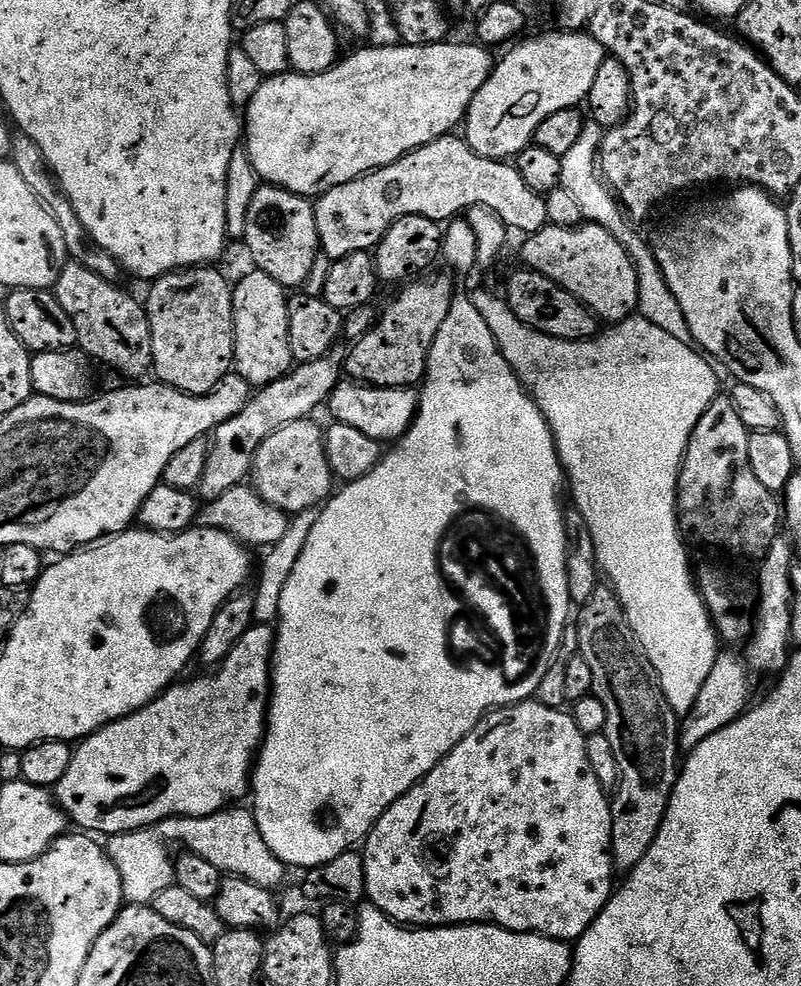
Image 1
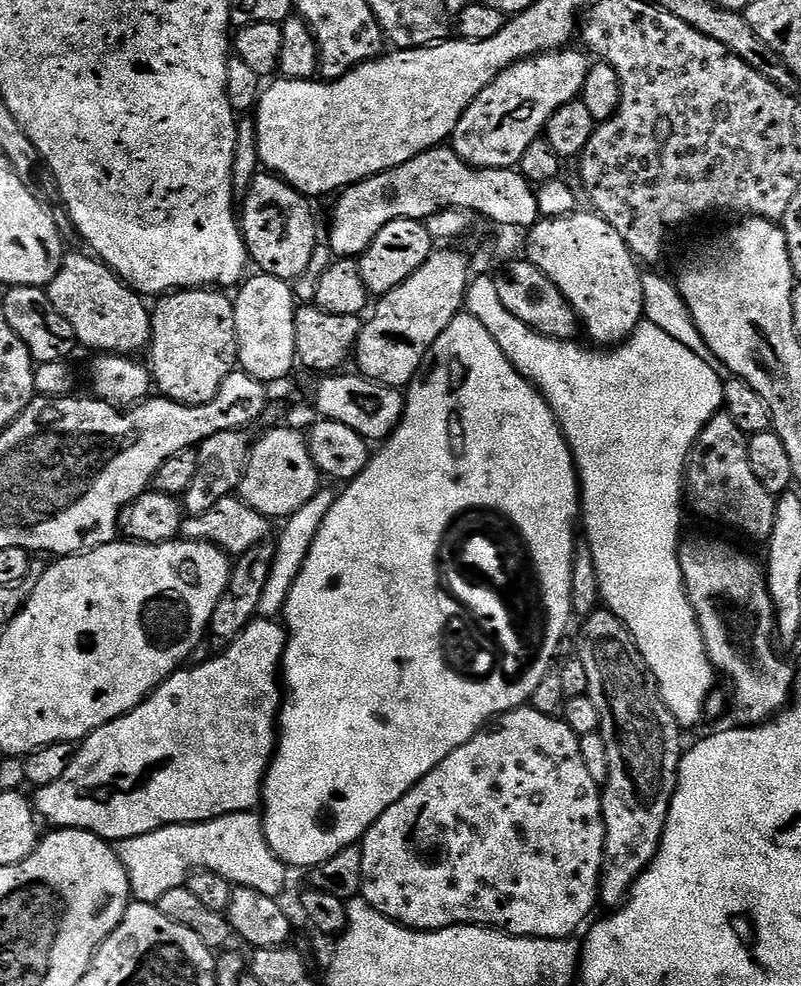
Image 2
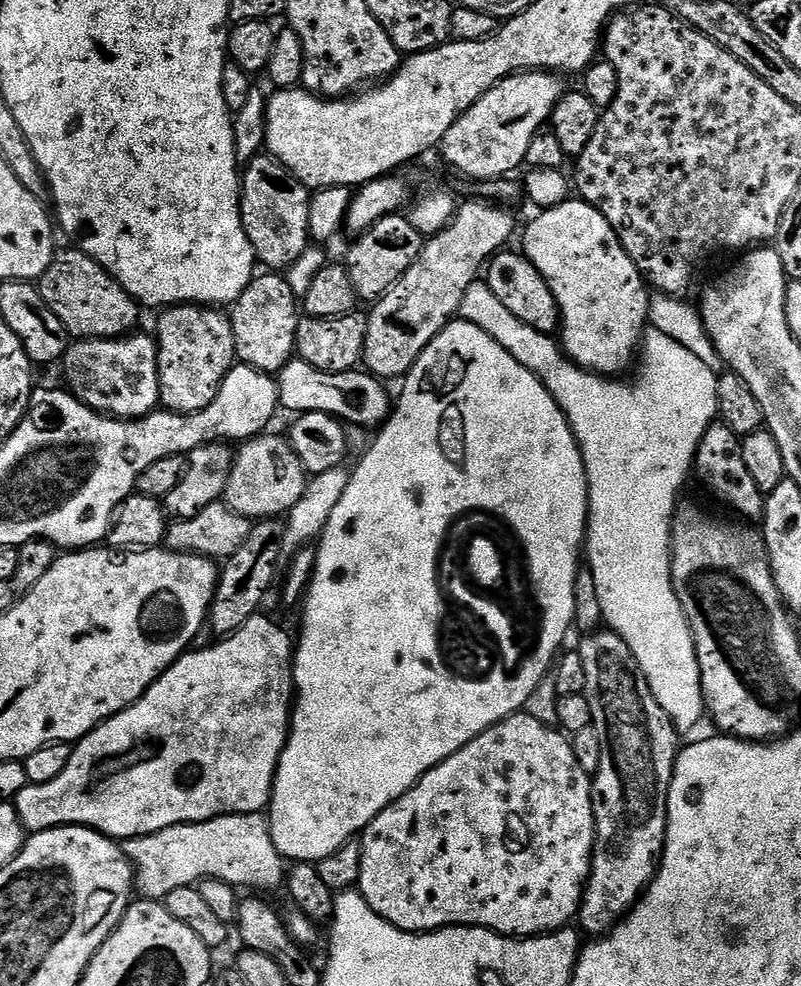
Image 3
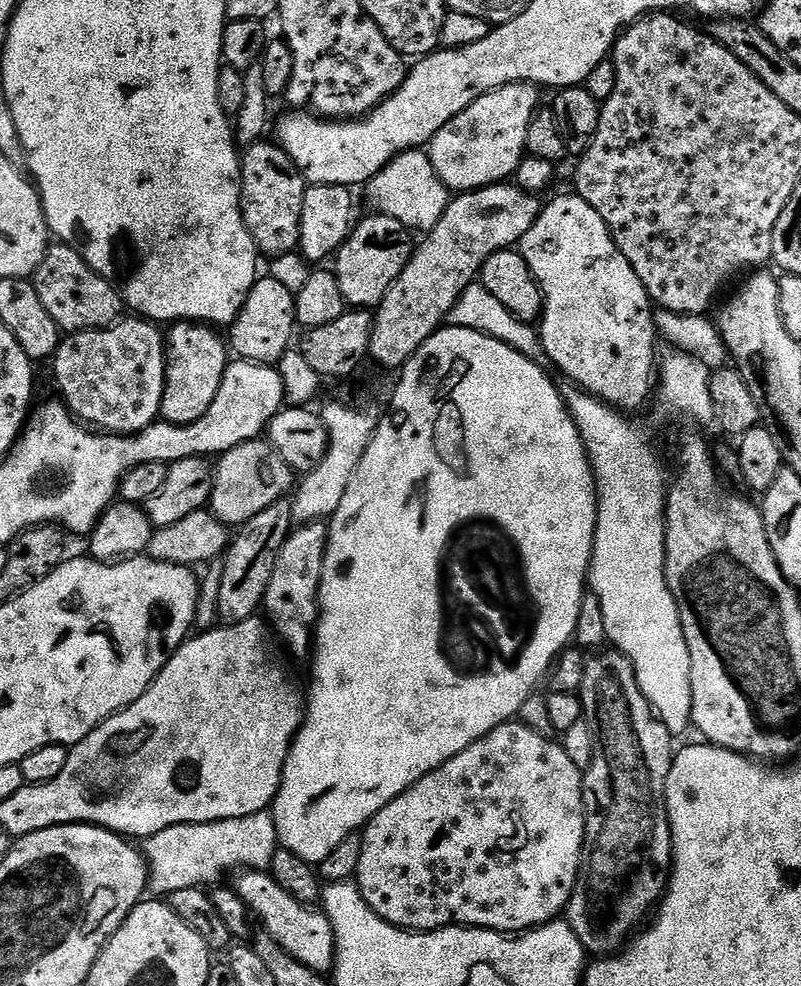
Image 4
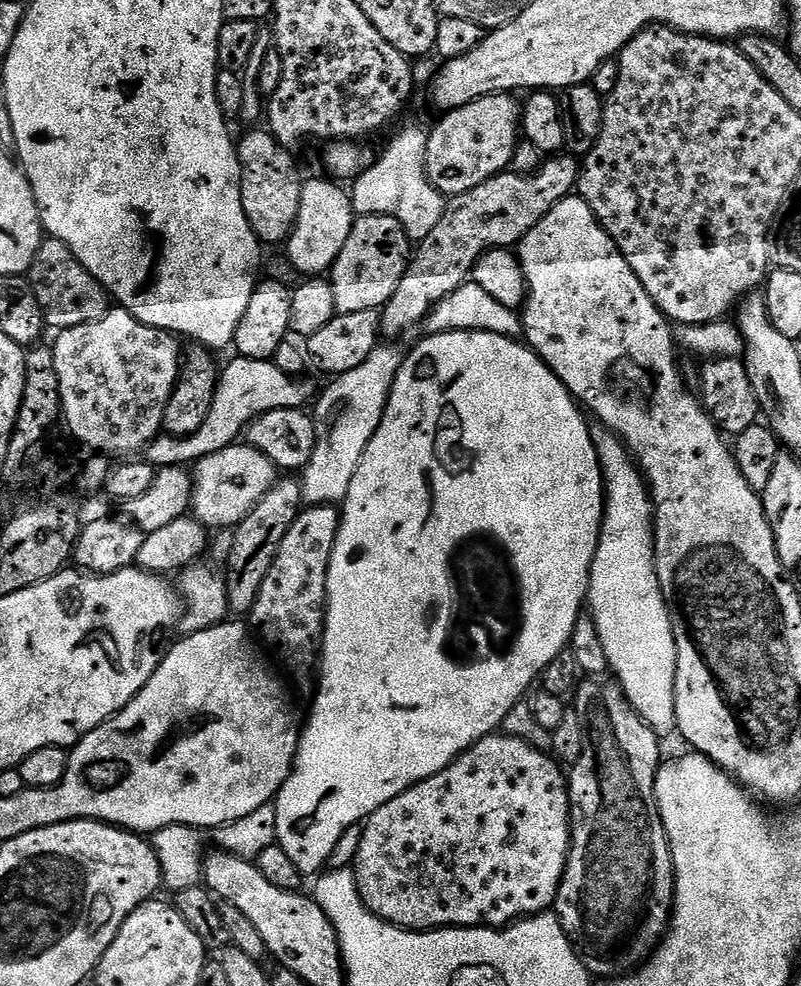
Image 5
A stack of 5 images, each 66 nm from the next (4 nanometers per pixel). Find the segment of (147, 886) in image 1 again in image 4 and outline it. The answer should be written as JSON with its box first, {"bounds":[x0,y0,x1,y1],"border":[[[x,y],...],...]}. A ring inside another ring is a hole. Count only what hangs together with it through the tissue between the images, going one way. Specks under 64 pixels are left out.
{"bounds":[142,810,277,898],"border":[[[268,810],[250,814],[246,818],[170,826],[166,830],[158,830],[158,834],[143,837],[142,840],[144,860],[148,864],[148,886],[160,898],[174,894],[174,890],[215,885],[219,881],[216,879],[223,872],[263,872],[271,869],[277,850],[276,819]]]}

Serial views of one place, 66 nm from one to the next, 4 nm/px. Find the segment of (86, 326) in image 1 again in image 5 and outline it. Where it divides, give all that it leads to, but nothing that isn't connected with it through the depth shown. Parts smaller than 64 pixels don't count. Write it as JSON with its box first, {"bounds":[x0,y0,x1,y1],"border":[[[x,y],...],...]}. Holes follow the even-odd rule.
{"bounds":[26,238,110,330],"border":[[[45,238],[40,243],[26,279],[38,298],[38,306],[42,306],[44,322],[49,329],[63,330],[98,322],[98,318],[107,314],[110,307],[108,291],[93,278],[86,266],[82,266],[82,262],[78,262],[78,258],[74,258],[70,246],[66,246],[61,240]]]}

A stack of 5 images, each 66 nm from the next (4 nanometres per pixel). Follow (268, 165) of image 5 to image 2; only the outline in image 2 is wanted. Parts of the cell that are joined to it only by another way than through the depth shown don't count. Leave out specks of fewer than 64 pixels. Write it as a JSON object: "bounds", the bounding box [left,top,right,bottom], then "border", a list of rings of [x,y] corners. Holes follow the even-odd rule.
{"bounds":[238,170,316,282],"border":[[[267,170],[256,173],[247,196],[243,197],[244,212],[239,213],[238,223],[248,247],[248,259],[256,264],[265,276],[282,278],[289,282],[307,270],[316,256],[316,220],[312,217],[313,201],[291,188],[283,176]]]}

